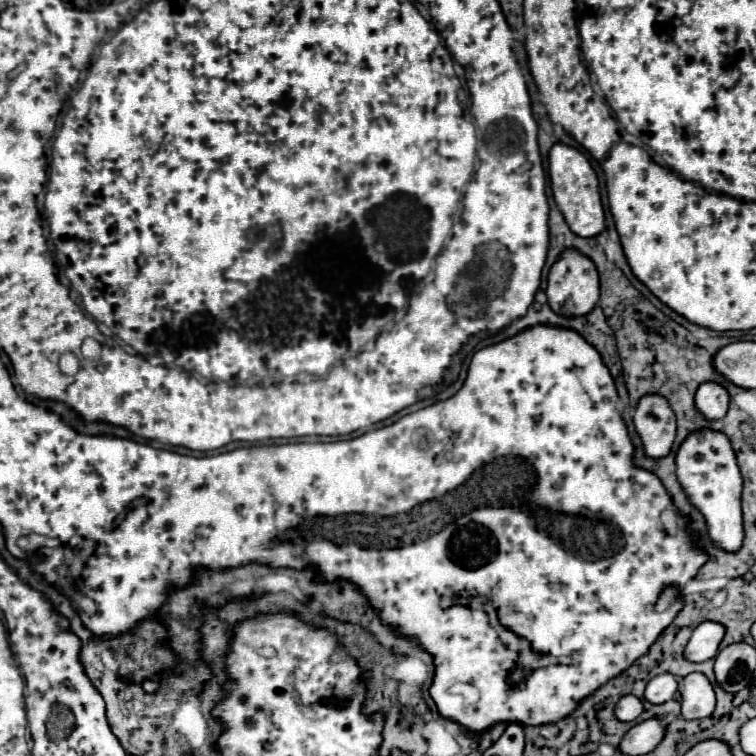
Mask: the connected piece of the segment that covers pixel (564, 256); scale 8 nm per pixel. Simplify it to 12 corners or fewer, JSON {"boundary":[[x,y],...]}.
{"boundary":[[575,248],[547,276],[549,306],[579,316],[599,300],[599,272]]}

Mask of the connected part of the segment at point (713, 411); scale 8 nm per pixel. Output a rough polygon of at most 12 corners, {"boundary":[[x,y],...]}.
{"boundary":[[703,382],[695,408],[709,420],[723,418],[729,392],[717,382]]}

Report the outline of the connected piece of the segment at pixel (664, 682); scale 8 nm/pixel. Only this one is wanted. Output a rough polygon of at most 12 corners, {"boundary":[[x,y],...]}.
{"boundary":[[659,674],[645,688],[645,698],[663,704],[677,694],[677,678]]}

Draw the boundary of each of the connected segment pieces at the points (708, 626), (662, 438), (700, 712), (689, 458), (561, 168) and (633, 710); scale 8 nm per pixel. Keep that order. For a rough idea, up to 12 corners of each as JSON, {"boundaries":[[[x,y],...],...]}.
{"boundaries":[[[701,622],[685,646],[685,658],[705,662],[719,652],[725,626]],[[645,394],[633,422],[647,456],[663,458],[675,440],[667,398]],[[705,674],[679,678],[681,716],[711,716],[715,692]],[[711,428],[677,450],[677,478],[727,552],[743,542],[743,478]],[[549,150],[553,198],[583,238],[605,228],[597,174],[585,154]],[[623,696],[615,706],[621,722],[633,722],[643,712],[643,700]]]}

